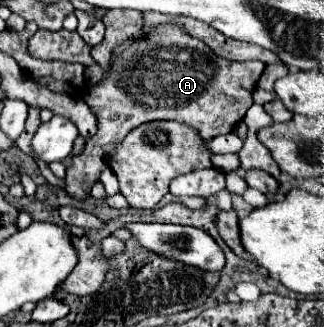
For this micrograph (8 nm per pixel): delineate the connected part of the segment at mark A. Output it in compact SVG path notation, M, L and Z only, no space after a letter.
M175 24L157 26L151 34L135 38L123 54L111 56L105 80L87 88L83 94L83 100L97 116L99 132L87 142L85 152L73 156L71 166L67 166L67 194L75 200L85 200L91 186L99 180L99 174L107 168L107 152L111 152L127 132L145 122L177 120L193 126L207 140L233 132L253 104L251 94L263 70L265 64L259 60L231 62L215 56L207 44Z

